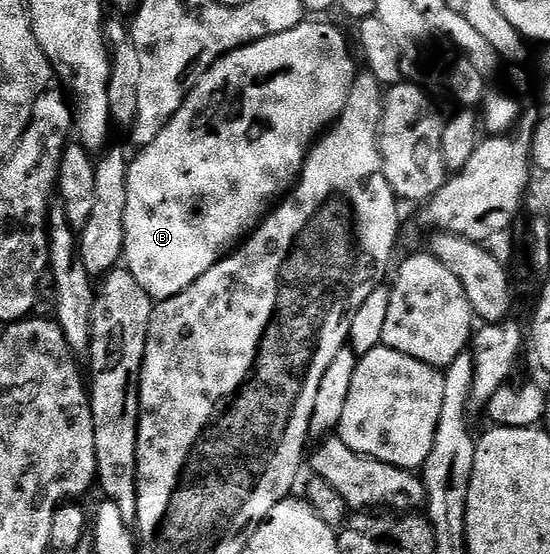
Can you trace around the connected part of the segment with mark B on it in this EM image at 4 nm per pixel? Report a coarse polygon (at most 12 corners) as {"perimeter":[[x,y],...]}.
{"perimeter":[[306,21],[229,52],[129,165],[154,301],[260,224],[359,67]]}

